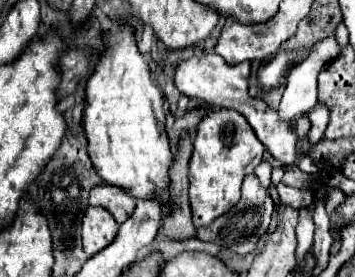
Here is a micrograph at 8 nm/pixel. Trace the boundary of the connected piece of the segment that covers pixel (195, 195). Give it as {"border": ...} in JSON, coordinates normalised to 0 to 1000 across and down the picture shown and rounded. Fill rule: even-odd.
{"border":[[[617,394],[577,415],[555,458],[544,523],[532,581],[532,733],[544,812],[561,827],[594,812],[594,798],[639,769],[639,755],[673,726],[685,639],[713,625],[735,588],[746,531],[713,480],[696,430],[656,394]]]}

